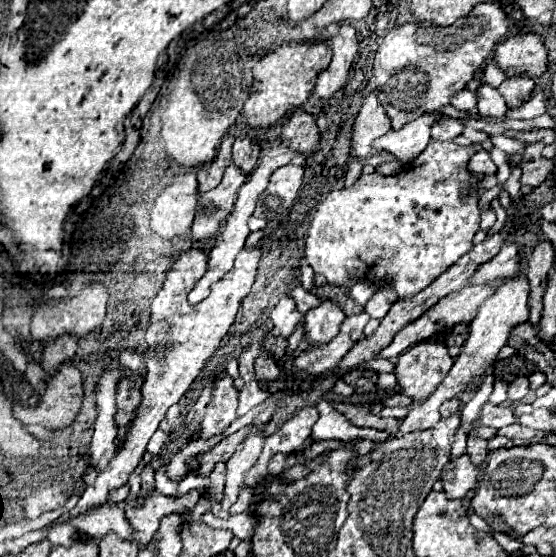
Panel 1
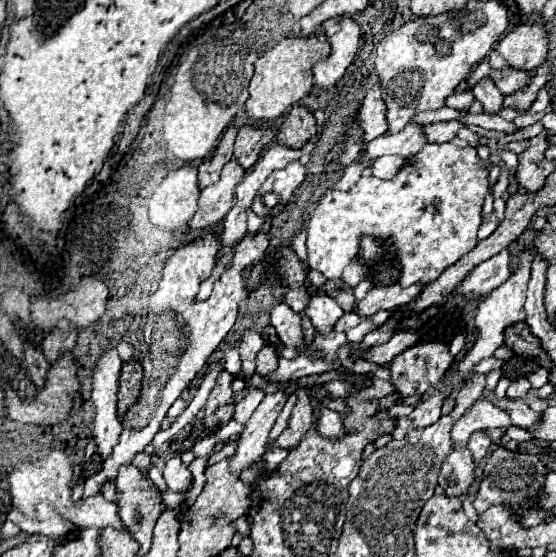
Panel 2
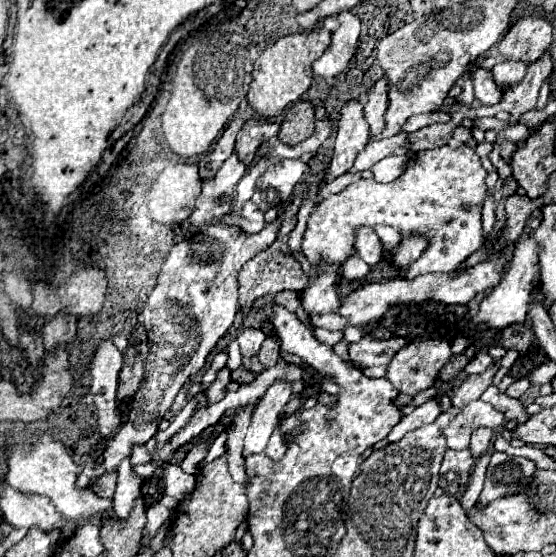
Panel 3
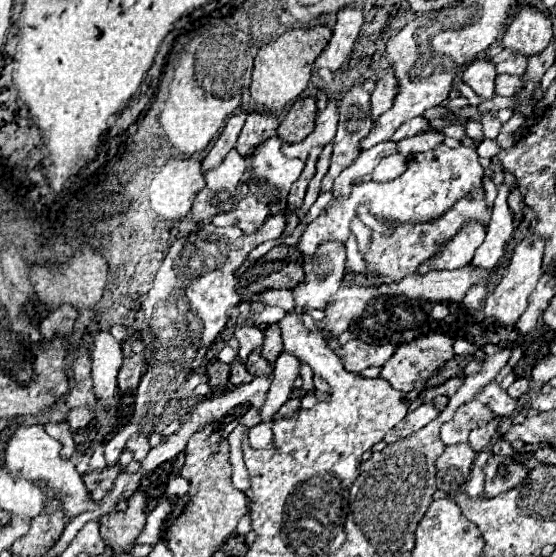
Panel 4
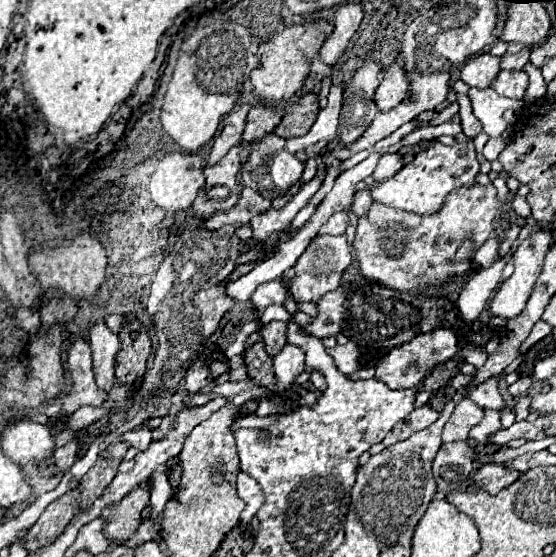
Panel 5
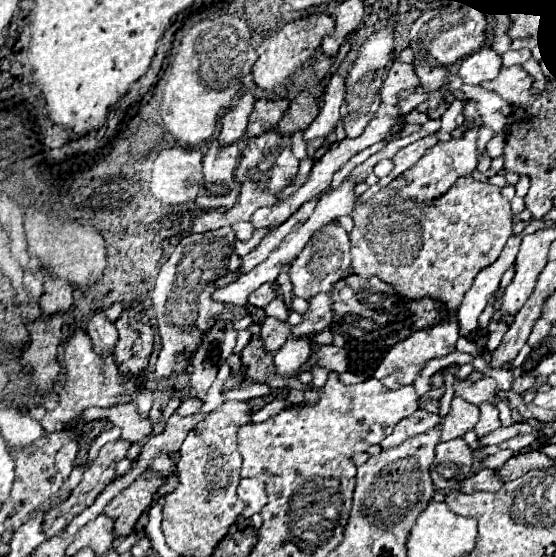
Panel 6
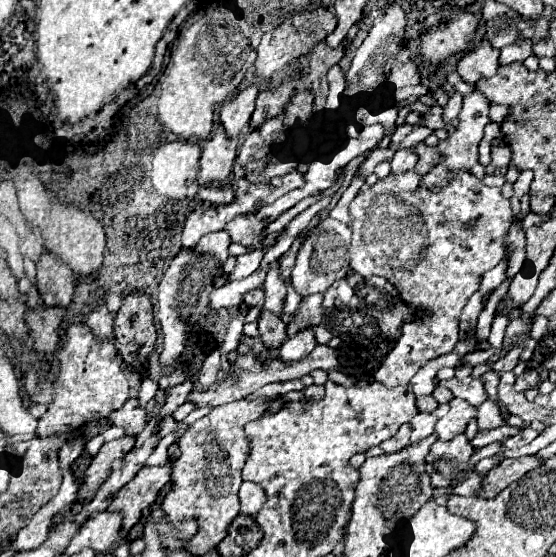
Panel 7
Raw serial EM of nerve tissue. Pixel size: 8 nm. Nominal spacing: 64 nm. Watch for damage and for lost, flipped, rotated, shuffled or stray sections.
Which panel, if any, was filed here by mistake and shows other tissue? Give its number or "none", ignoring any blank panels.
none

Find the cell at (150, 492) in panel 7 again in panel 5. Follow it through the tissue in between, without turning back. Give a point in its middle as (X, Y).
(122, 521)

